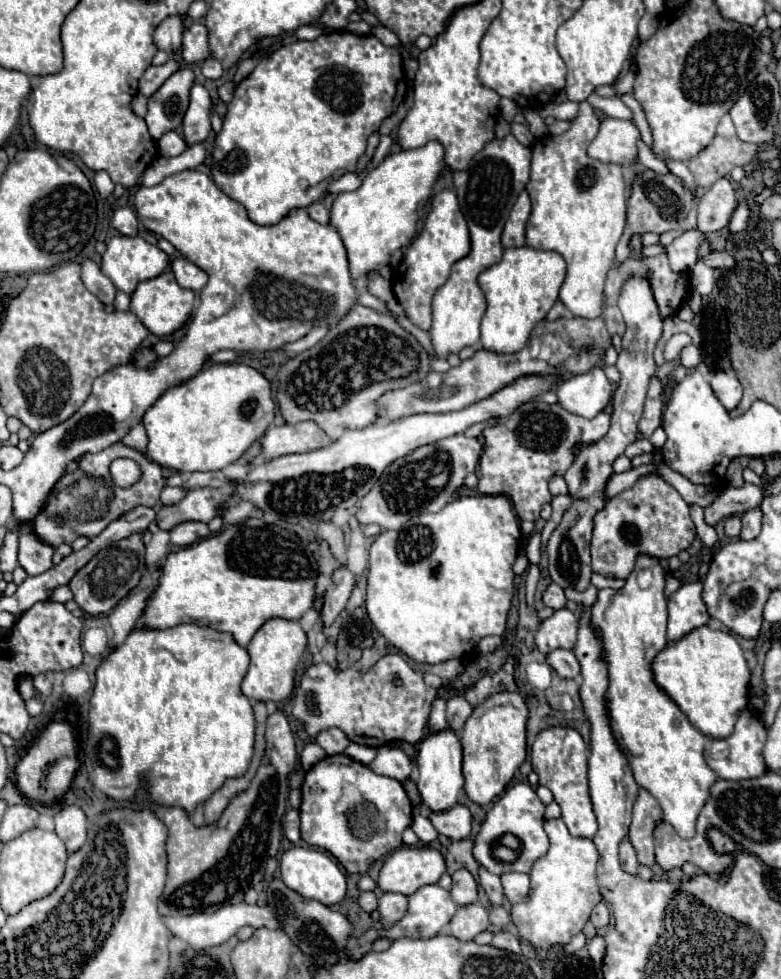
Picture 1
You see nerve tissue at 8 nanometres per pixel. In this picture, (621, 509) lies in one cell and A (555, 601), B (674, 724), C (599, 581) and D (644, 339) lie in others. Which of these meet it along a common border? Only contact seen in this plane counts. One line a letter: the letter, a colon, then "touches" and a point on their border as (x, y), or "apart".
A: apart
B: touches (642, 555)
C: touches (607, 576)
D: touches (592, 533)

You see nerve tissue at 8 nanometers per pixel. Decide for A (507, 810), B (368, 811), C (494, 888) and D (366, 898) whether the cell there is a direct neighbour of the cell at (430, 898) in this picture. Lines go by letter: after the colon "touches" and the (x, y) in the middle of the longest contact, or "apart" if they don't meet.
A: apart
B: apart
C: apart
D: apart

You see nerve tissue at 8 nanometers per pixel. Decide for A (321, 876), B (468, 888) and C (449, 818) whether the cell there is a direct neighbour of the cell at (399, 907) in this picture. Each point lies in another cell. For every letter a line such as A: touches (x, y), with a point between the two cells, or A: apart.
A: apart
B: apart
C: apart

